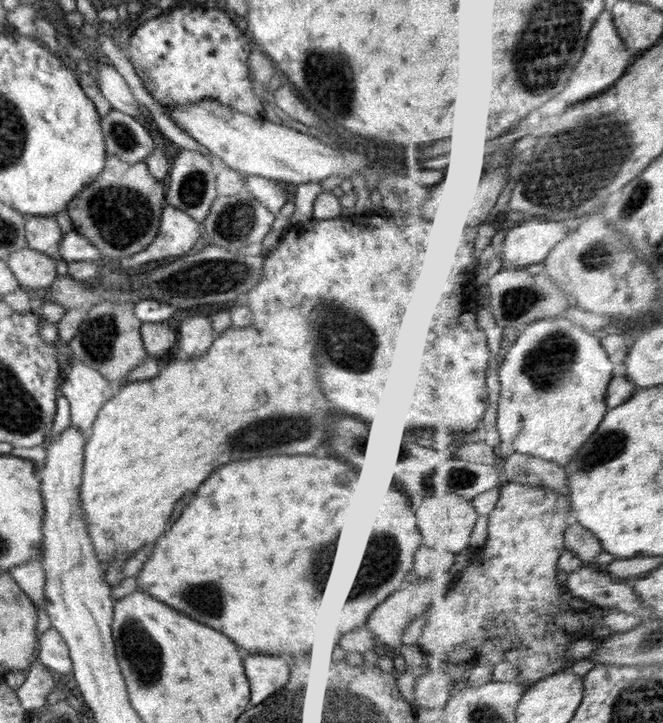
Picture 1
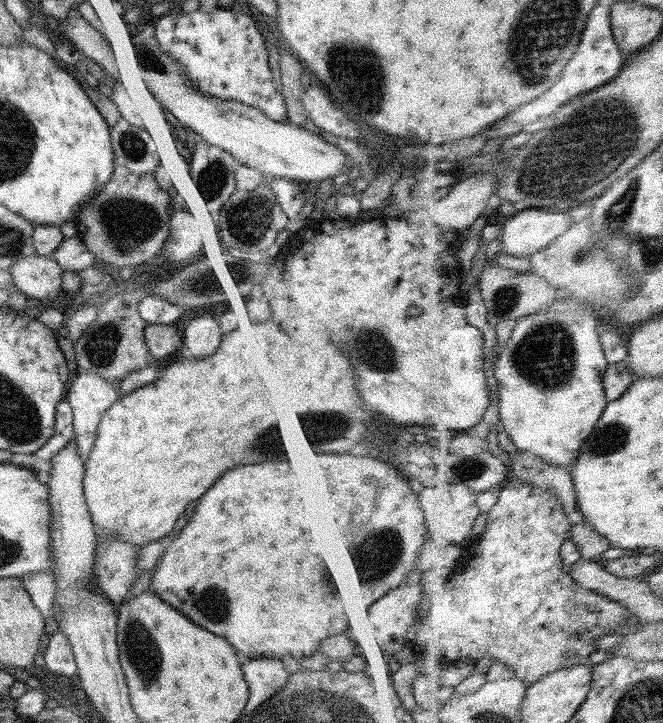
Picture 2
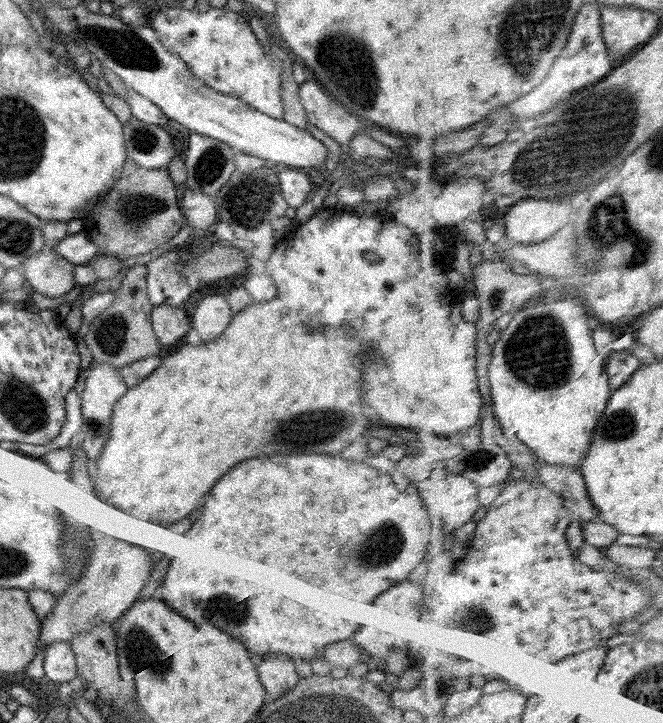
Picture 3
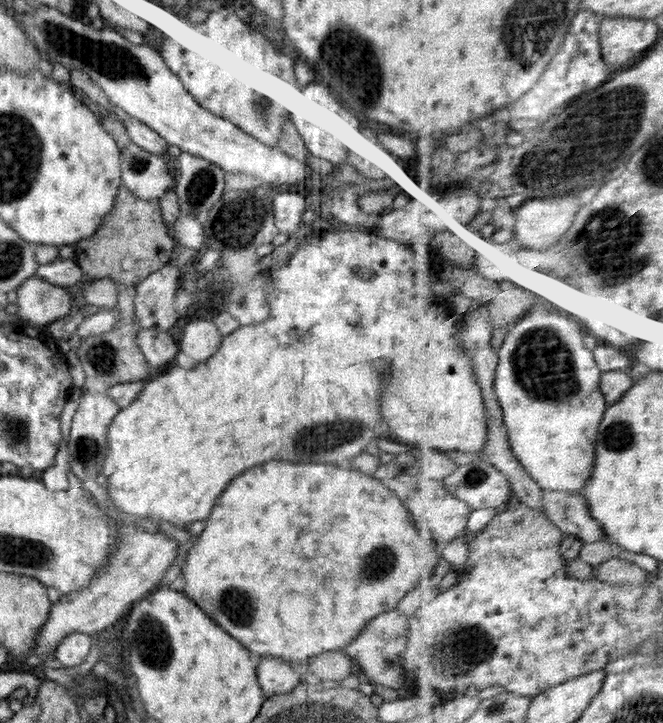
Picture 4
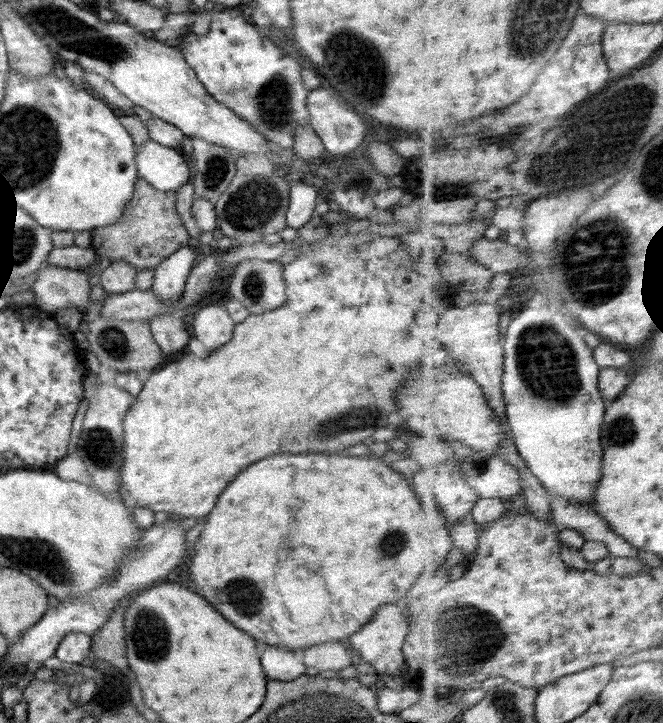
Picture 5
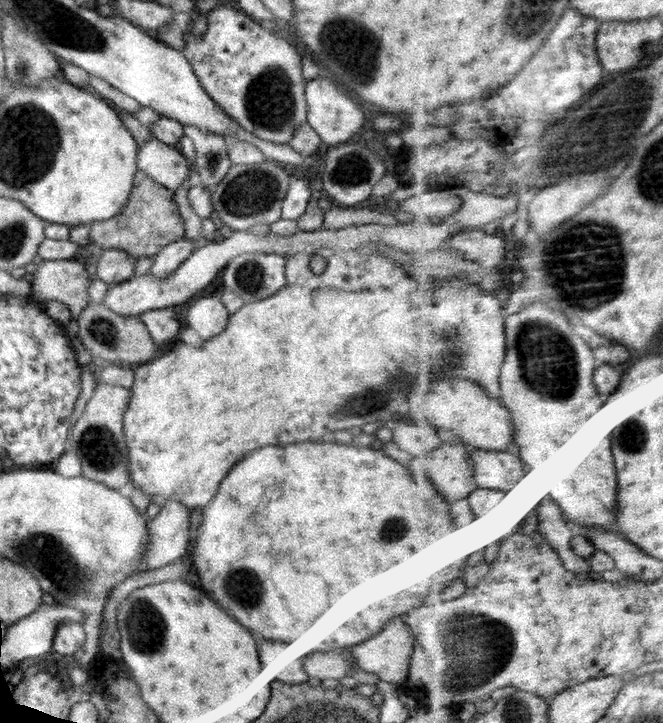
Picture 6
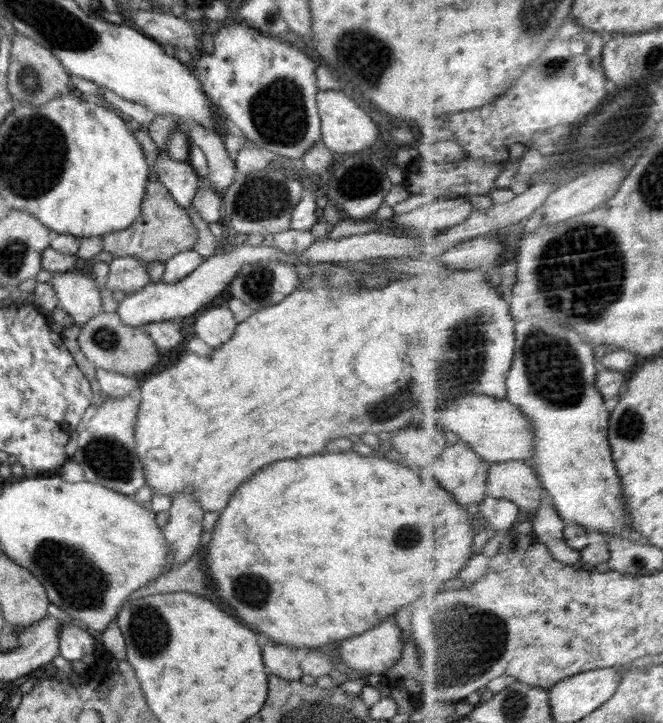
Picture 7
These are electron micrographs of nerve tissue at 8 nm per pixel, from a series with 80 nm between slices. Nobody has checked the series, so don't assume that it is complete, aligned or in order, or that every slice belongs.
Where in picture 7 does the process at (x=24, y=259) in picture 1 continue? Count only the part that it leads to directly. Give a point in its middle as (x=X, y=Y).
(x=77, y=292)

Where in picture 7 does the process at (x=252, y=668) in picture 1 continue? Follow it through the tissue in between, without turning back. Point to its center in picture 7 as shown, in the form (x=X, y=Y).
(x=281, y=661)

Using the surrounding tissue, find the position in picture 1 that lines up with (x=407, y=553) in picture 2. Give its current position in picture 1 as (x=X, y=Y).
(x=408, y=559)

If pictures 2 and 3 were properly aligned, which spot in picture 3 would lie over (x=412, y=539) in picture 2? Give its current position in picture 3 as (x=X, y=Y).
(x=409, y=533)

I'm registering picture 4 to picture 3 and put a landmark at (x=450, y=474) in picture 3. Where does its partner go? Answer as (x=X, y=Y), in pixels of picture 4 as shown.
(x=438, y=497)

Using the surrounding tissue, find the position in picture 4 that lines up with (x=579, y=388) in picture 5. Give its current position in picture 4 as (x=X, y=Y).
(x=581, y=392)

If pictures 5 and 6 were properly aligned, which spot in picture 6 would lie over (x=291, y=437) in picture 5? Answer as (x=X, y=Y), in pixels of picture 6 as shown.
(x=282, y=425)

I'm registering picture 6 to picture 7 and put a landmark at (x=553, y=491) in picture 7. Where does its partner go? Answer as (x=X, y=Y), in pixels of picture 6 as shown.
(x=560, y=501)

